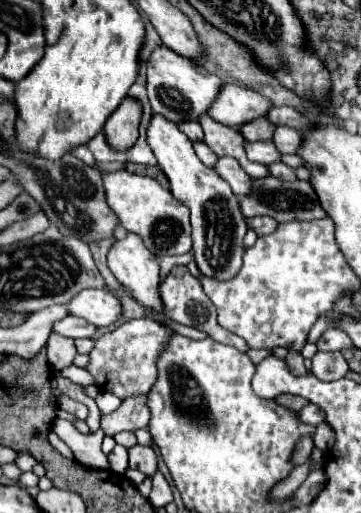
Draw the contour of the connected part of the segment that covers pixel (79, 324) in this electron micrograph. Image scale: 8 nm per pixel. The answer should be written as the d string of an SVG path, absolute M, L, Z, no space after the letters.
M66 316L64 320L54 324L54 332L62 336L70 336L70 338L92 338L98 332L98 328L92 326L90 322L84 322L82 318Z

